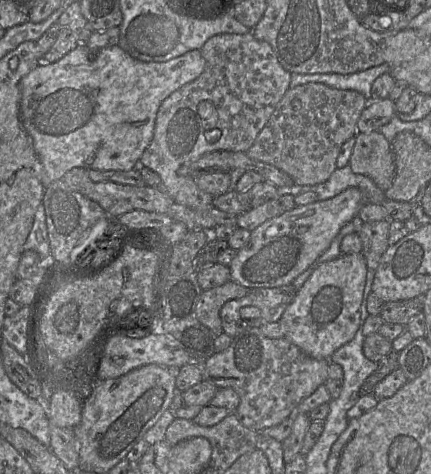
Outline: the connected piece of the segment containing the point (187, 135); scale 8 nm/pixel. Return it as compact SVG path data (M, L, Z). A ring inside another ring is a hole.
M252 31L215 35L200 52L205 60L203 73L162 102L153 139L134 169L144 166L156 172L176 203L208 210L214 207L214 197L201 190L194 178L180 176L179 167L214 151L246 152L289 89L291 73L280 65L271 46L257 40Z

